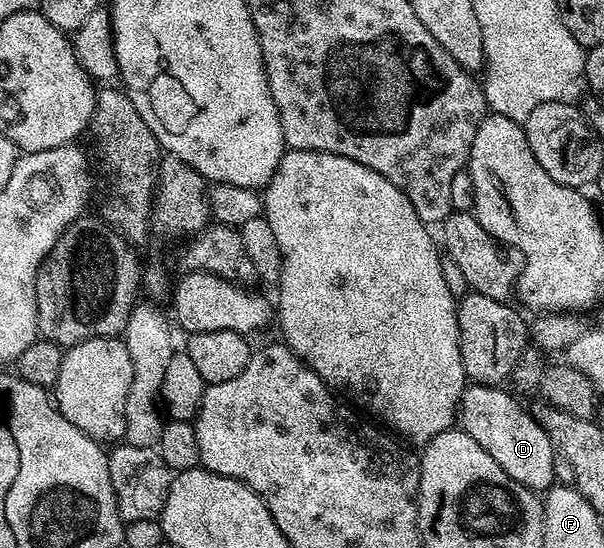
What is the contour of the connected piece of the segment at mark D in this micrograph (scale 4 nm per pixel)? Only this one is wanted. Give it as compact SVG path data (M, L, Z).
M467 384L460 402L460 427L470 433L472 439L476 439L476 443L480 443L480 447L484 447L484 451L488 451L488 455L516 479L516 483L526 489L545 491L555 484L552 471L554 445L533 412L504 390L492 385Z

